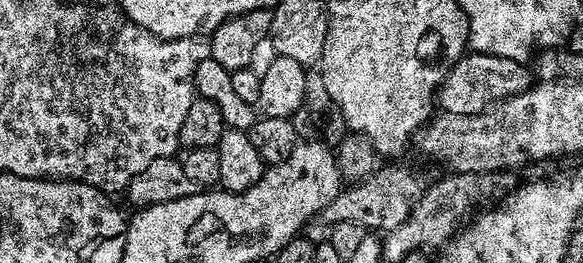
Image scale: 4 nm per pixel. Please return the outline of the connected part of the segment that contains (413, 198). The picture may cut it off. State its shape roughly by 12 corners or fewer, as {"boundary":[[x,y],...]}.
{"boundary":[[406,167],[375,170],[322,210],[374,233],[404,225],[422,196]]}

